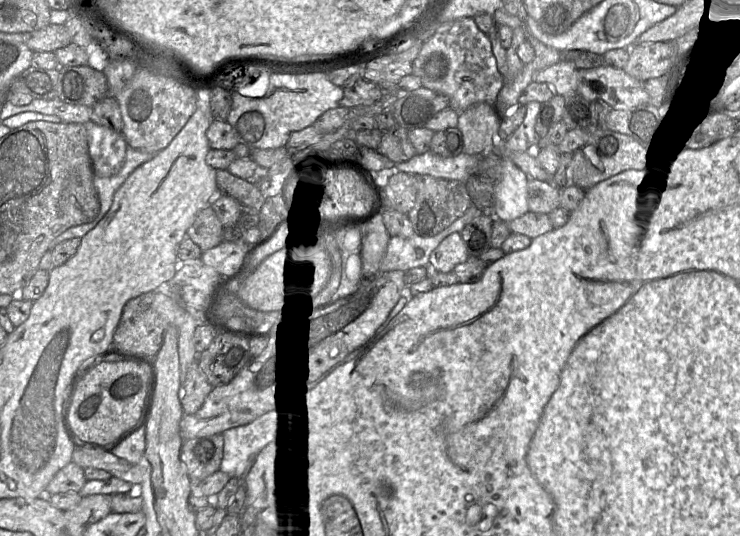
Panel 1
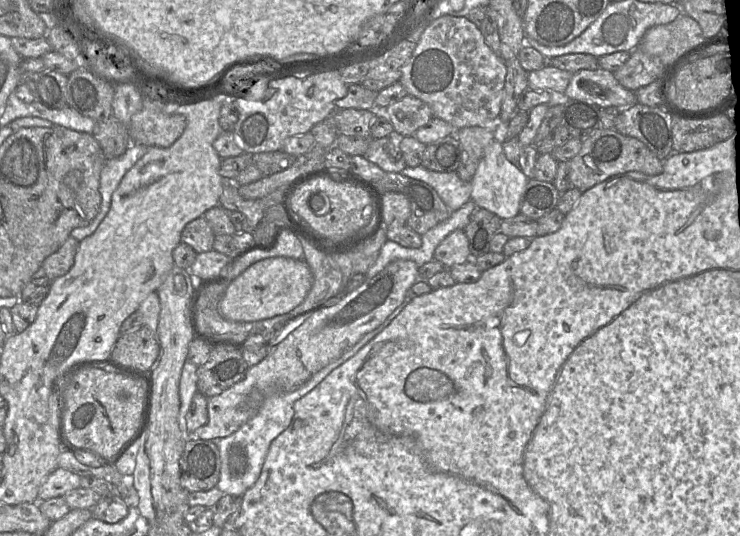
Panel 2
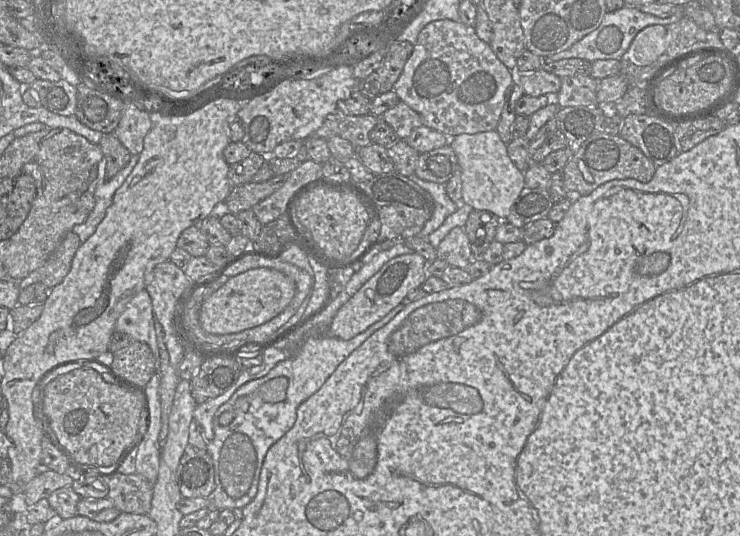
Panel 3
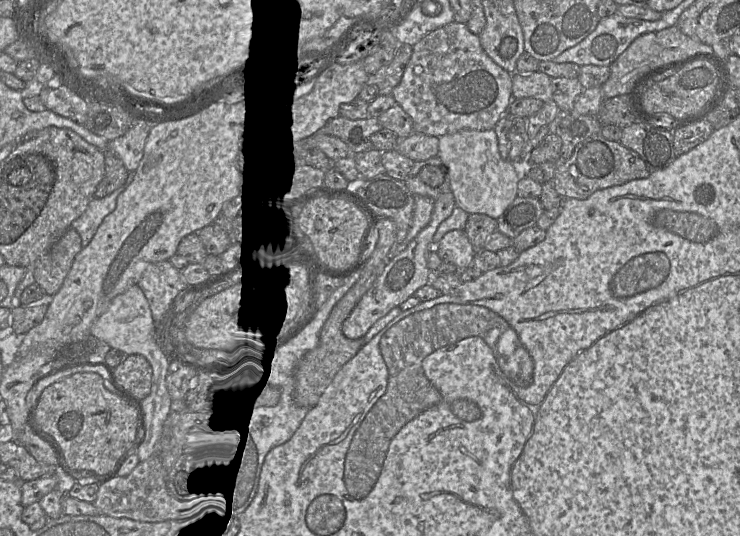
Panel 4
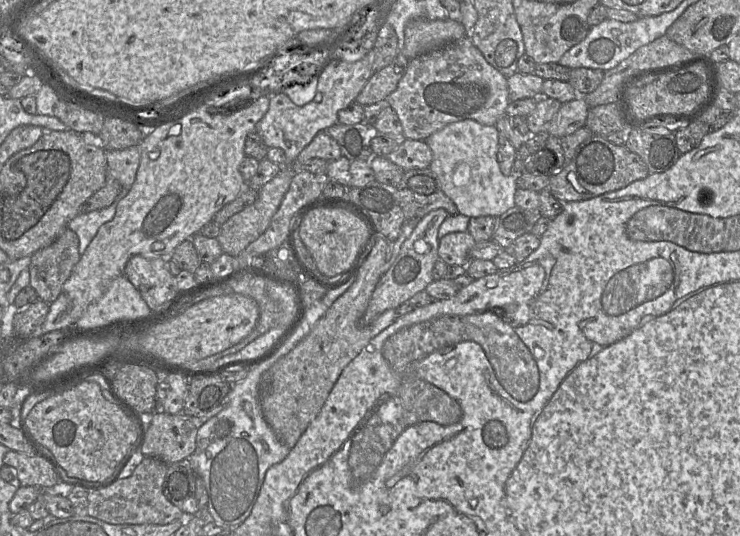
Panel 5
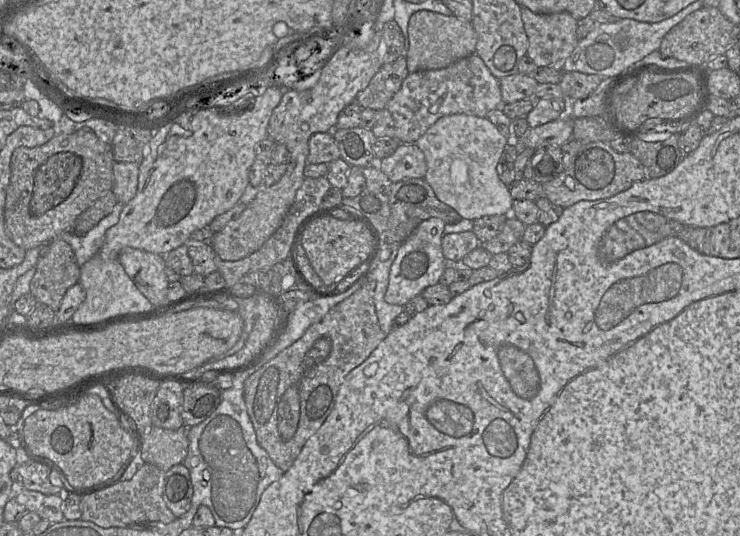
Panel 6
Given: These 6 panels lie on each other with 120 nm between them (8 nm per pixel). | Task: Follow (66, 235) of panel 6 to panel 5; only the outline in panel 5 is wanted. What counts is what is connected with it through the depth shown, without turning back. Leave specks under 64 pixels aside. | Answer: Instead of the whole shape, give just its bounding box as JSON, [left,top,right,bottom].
[67,187,129,255]

